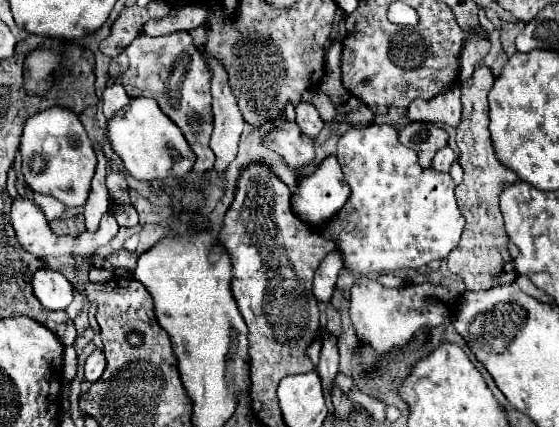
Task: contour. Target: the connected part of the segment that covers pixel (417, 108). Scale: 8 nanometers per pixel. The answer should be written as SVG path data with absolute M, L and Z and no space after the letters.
M455 85L445 95L435 97L433 101L413 101L407 113L411 121L433 121L433 123L447 123L451 127L457 127L461 121L459 87Z

